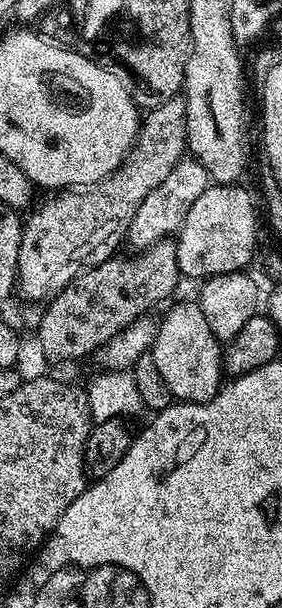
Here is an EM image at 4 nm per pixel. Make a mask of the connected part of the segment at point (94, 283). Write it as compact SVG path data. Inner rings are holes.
M171 240L159 241L144 249L138 259L123 260L115 256L82 272L46 305L48 308L39 322L39 344L44 354L55 360L79 360L90 352L98 353L121 330L127 329L137 318L148 315L152 311L150 308L167 299L181 281L175 245Z

